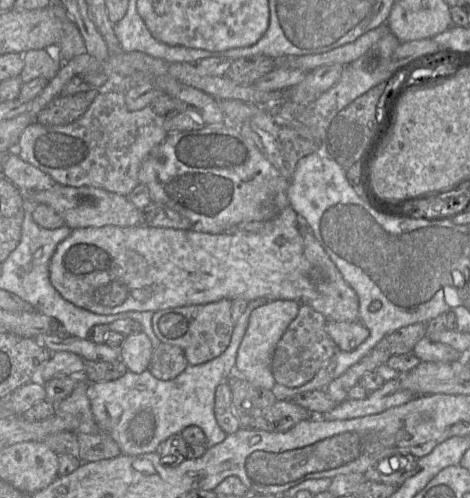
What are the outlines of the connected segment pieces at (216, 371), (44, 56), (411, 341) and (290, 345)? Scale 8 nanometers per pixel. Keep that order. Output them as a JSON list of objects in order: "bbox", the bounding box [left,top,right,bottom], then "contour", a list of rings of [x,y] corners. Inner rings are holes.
[{"bbox":[87,298,269,455],"contour":[[[258,298],[249,301],[244,313],[235,323],[231,340],[218,357],[199,365],[188,365],[172,380],[159,380],[147,369],[140,374],[127,371],[123,376],[108,382],[92,382],[87,389],[91,411],[98,427],[119,446],[123,455],[140,455],[155,452],[161,442],[180,434],[188,426],[202,429],[206,449],[224,441],[227,434],[218,425],[214,413],[215,391],[219,384],[235,374],[236,356],[247,329],[251,312],[269,300]]]},{"bbox":[19,48,62,83],"contour":[[[56,48],[29,50],[22,54],[24,68],[19,76],[23,83],[38,77],[50,81],[57,75],[62,66]]]},{"bbox":[375,323,426,355],"contour":[[[415,323],[386,335],[375,348],[389,355],[412,353],[413,348],[426,335],[426,325]]]},{"bbox":[271,304,340,388],"contour":[[[300,304],[297,316],[289,324],[273,353],[271,368],[276,383],[288,388],[307,383],[340,350],[325,331],[326,322],[326,318],[309,304]]]}]

